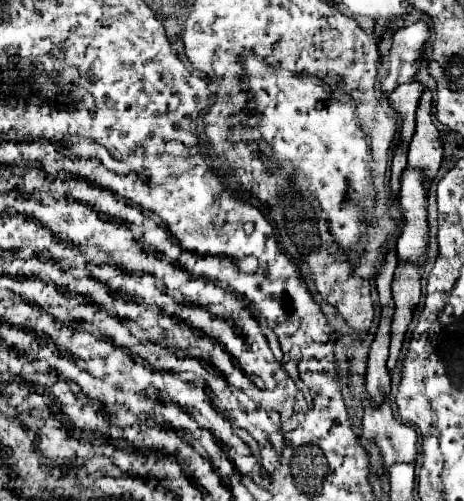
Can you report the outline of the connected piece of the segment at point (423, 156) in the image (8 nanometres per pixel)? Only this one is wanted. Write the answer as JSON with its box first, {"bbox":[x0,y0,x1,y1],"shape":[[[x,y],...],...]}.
{"bbox":[409,89,443,189],"shape":[[[423,89],[419,107],[417,107],[417,129],[413,141],[409,145],[409,165],[417,169],[425,169],[425,189],[429,181],[437,175],[443,159],[443,143],[437,127],[431,121],[431,91]]]}

